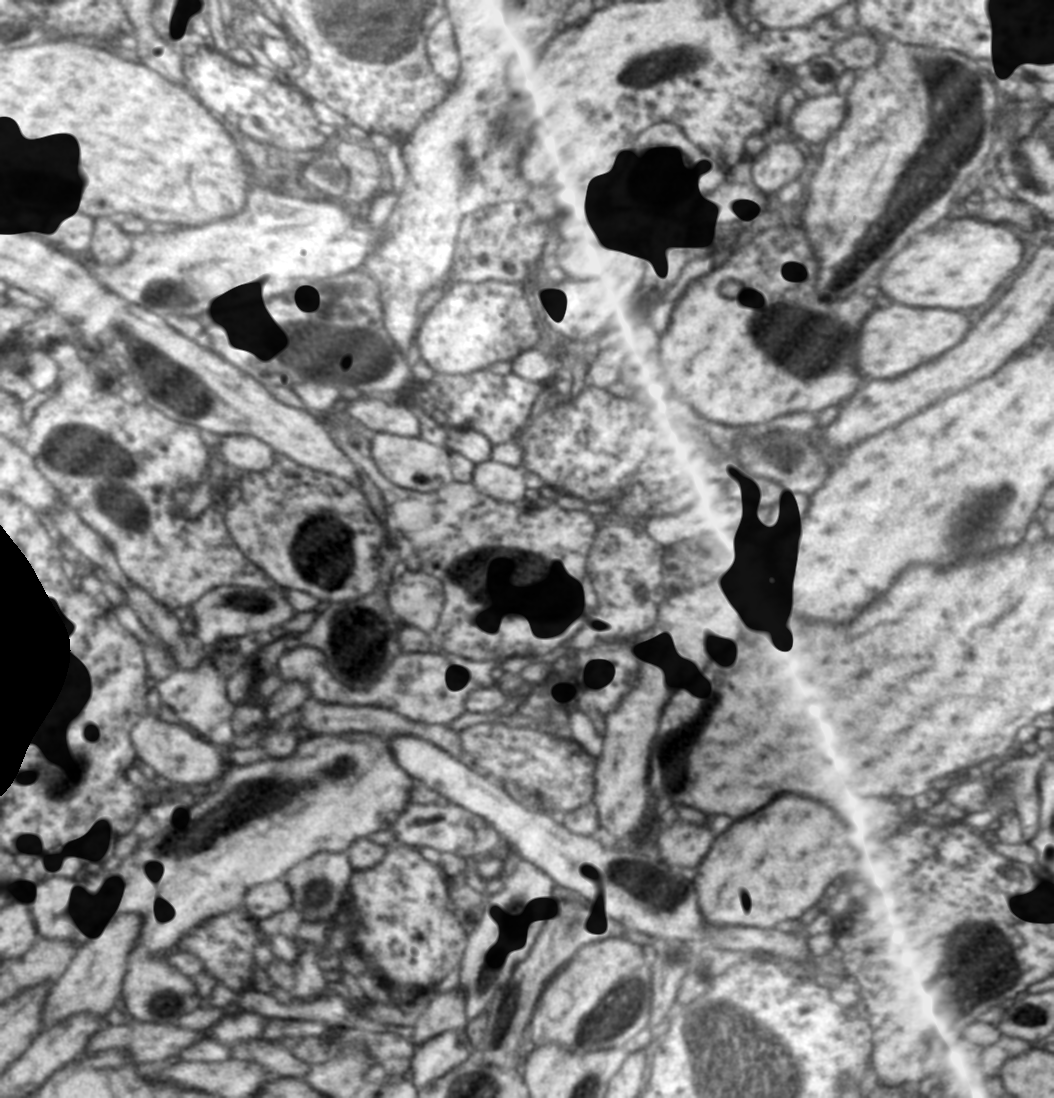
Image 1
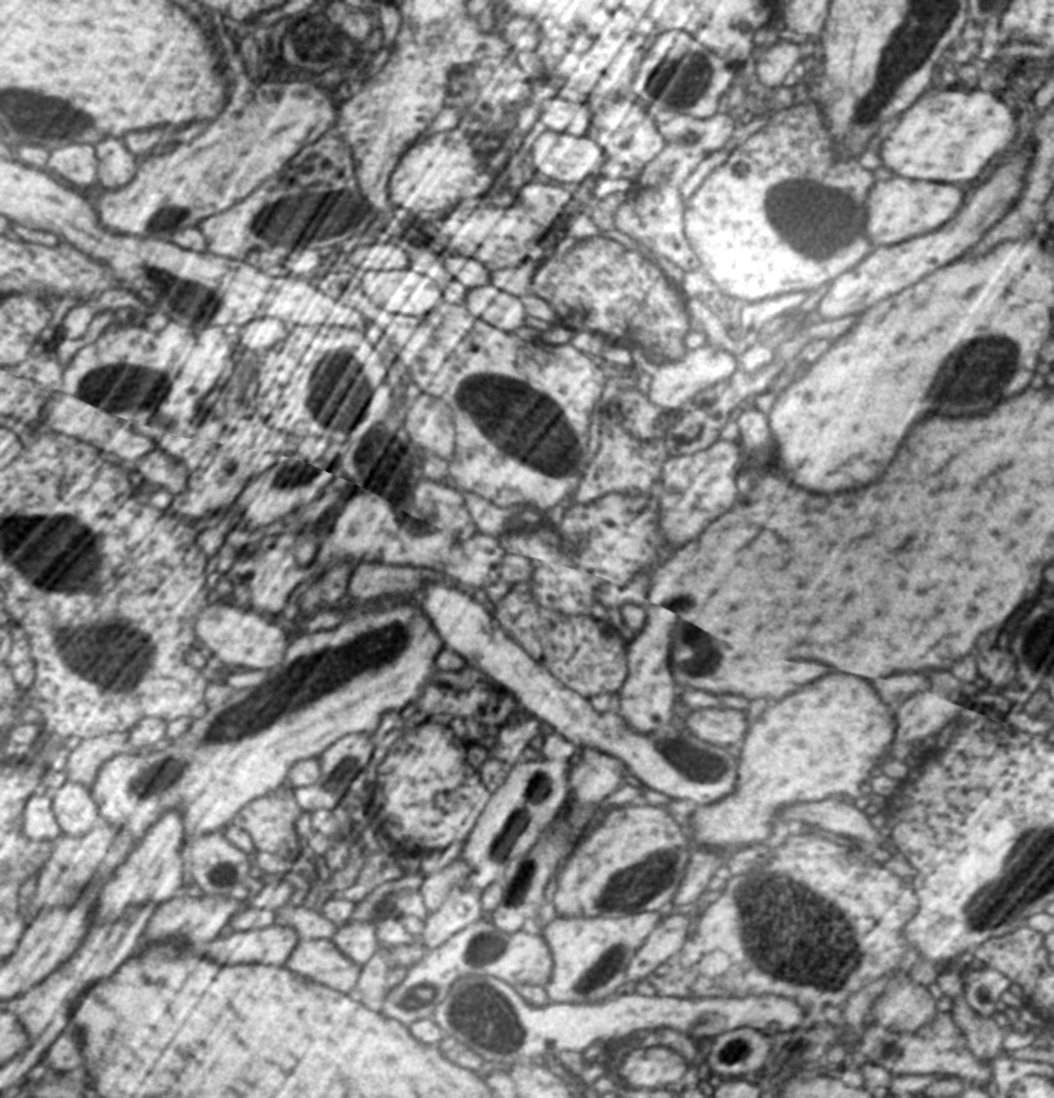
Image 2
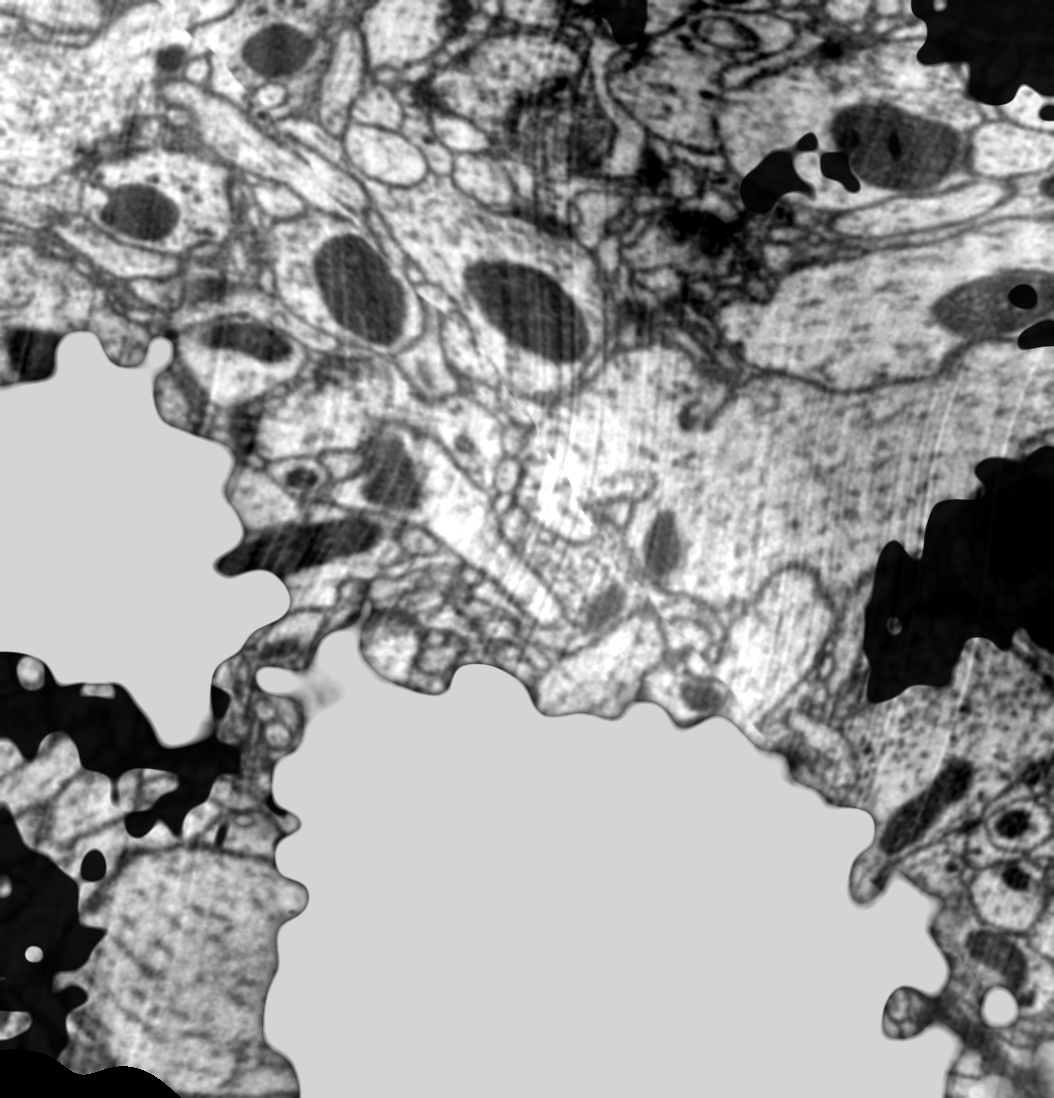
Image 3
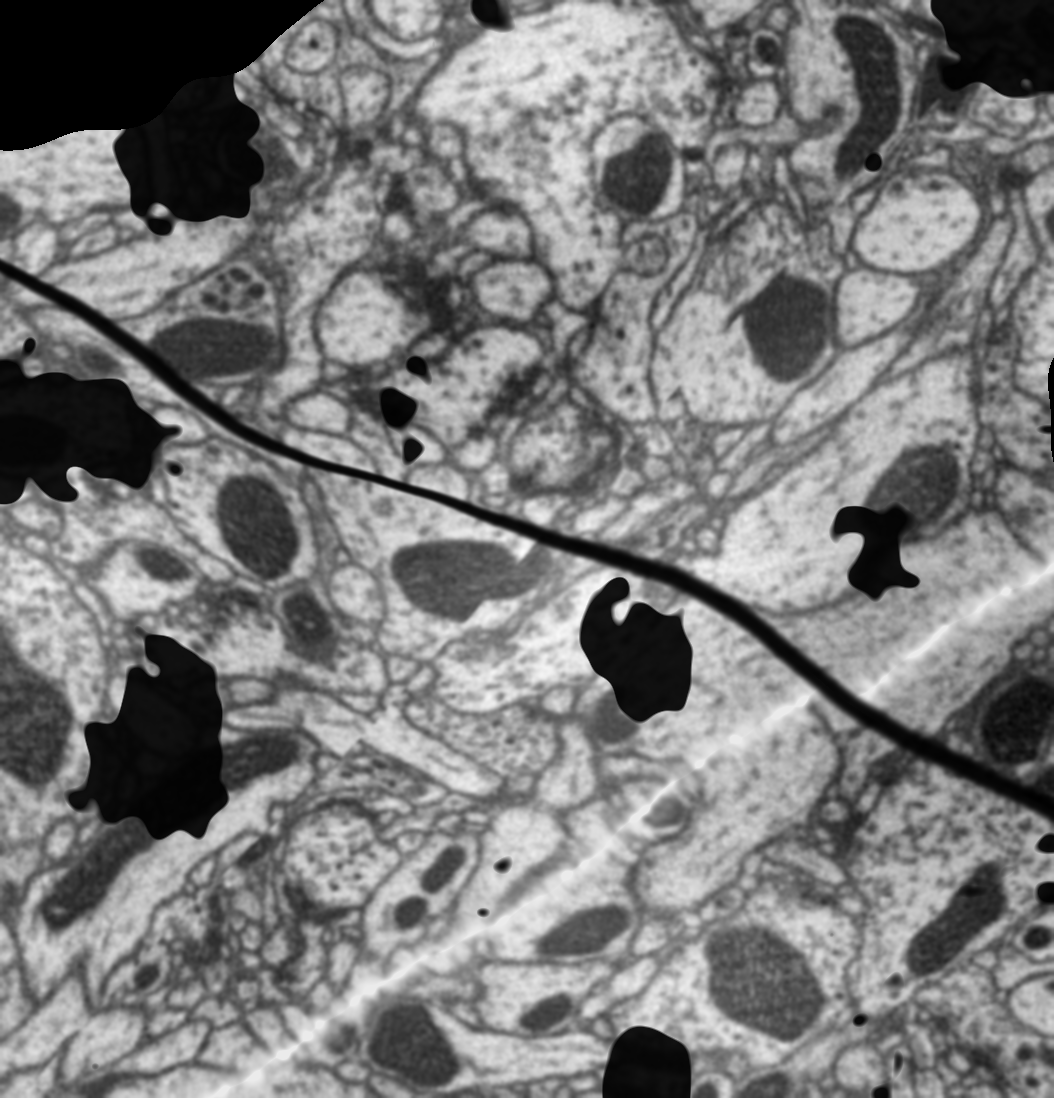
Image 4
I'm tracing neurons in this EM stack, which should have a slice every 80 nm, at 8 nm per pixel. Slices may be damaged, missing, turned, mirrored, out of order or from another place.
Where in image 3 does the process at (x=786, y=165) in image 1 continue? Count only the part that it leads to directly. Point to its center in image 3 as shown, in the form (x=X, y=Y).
(x=851, y=6)

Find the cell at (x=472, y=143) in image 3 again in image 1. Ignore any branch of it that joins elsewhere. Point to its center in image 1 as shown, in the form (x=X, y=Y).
(x=474, y=445)

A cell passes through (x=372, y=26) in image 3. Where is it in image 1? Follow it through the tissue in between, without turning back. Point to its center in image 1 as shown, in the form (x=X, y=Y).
(x=473, y=326)

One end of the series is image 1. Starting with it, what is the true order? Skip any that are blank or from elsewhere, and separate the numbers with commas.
1, 2, 4, 3

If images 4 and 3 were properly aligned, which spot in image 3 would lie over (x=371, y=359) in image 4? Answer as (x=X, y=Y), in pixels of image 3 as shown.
(x=411, y=54)

